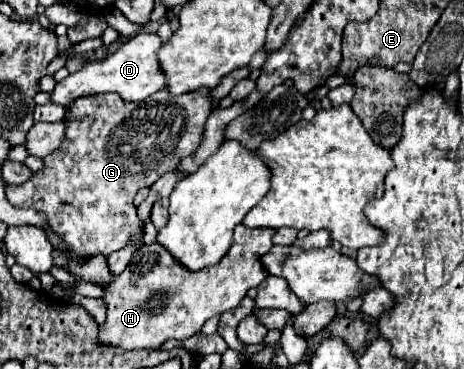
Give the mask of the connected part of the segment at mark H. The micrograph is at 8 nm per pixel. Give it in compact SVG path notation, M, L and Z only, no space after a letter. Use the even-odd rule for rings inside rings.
M242 223L236 225L230 251L216 265L200 271L182 267L158 243L142 245L132 255L128 267L106 285L104 301L108 303L108 317L100 327L100 343L122 349L160 349L168 339L186 339L198 333L206 319L238 307L246 291L266 279L268 271L260 259L274 247L274 233L276 229L270 227L250 229Z

